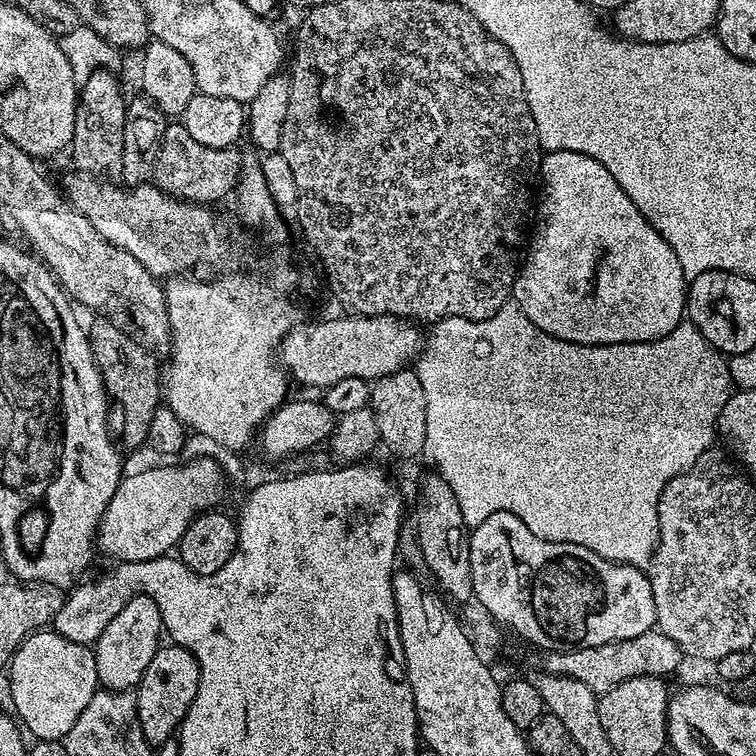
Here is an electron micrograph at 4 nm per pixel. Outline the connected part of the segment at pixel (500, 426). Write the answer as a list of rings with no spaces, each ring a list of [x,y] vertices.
[[[514,302],[506,303],[502,310],[495,312],[485,320],[467,320],[451,316],[437,320],[431,325],[422,351],[415,361],[414,371],[426,390],[426,442],[423,455],[432,459],[435,475],[444,479],[446,486],[458,498],[458,507],[462,509],[462,518],[469,529],[478,527],[490,514],[509,512],[522,522],[538,538],[546,542],[566,542],[574,546],[586,546],[602,558],[615,564],[629,564],[643,569],[652,561],[658,538],[658,498],[662,490],[678,474],[682,474],[704,452],[713,447],[712,439],[718,436],[716,423],[722,414],[722,406],[731,398],[734,391],[732,375],[728,369],[728,360],[691,322],[677,323],[670,334],[659,336],[650,342],[633,344],[571,344],[565,340],[546,334]]]

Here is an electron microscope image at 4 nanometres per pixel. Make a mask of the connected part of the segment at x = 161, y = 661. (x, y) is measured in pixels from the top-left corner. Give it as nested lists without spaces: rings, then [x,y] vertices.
[[[166,644],[154,654],[154,658],[150,658],[150,666],[146,666],[146,674],[142,674],[134,692],[138,706],[138,722],[149,745],[159,746],[177,735],[180,723],[186,718],[194,702],[194,694],[198,694],[199,681],[198,662],[194,654],[184,647]]]

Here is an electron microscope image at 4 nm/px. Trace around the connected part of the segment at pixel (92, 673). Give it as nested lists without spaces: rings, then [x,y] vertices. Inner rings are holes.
[[[51,630],[33,632],[20,643],[10,661],[11,672],[12,704],[17,712],[15,715],[27,731],[29,728],[33,732],[36,740],[63,741],[74,726],[74,722],[78,722],[78,714],[86,710],[86,702],[90,702],[90,698],[94,698],[94,694],[98,691],[95,651],[87,644],[70,642],[70,638],[62,638]]]

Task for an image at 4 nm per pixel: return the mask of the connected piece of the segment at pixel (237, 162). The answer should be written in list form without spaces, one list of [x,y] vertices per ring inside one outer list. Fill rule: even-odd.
[[[182,122],[165,123],[162,128],[154,183],[166,194],[176,196],[179,200],[205,206],[215,205],[215,200],[233,195],[242,167],[240,150],[236,146],[231,148],[202,146],[202,142],[198,142],[187,132]]]

